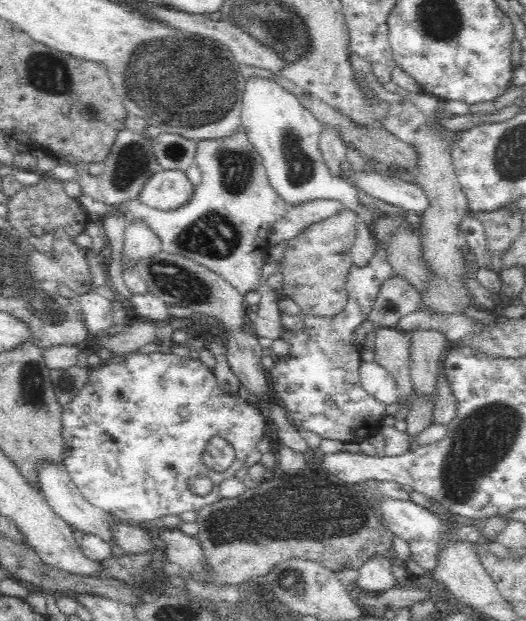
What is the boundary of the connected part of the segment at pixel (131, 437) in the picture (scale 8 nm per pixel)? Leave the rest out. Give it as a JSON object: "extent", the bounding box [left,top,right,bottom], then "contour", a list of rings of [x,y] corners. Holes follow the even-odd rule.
{"extent":[62,353,267,523],"contour":[[[135,353],[127,355],[129,357],[125,362],[120,364],[110,363],[102,364],[98,368],[89,369],[90,381],[86,385],[84,391],[76,399],[63,407],[64,411],[64,431],[62,433],[65,443],[65,470],[74,480],[74,484],[80,491],[80,494],[98,509],[107,511],[114,517],[123,520],[125,523],[132,521],[148,521],[148,519],[156,519],[162,515],[177,515],[184,511],[197,512],[202,507],[210,506],[219,500],[220,483],[225,479],[232,478],[234,473],[243,467],[245,459],[252,451],[256,450],[256,445],[265,436],[264,427],[266,427],[267,417],[262,415],[256,408],[246,403],[242,398],[231,399],[225,397],[220,385],[218,385],[216,377],[212,370],[206,367],[206,364],[199,360],[193,360],[190,357],[179,357],[176,355],[166,355],[166,353],[150,353],[150,355],[136,355]],[[214,435],[224,436],[234,450],[234,461],[226,471],[215,472],[208,469],[201,460],[202,447],[206,445],[206,441]],[[196,475],[209,477],[214,484],[212,491],[206,495],[195,495],[189,490],[187,480]]]}

